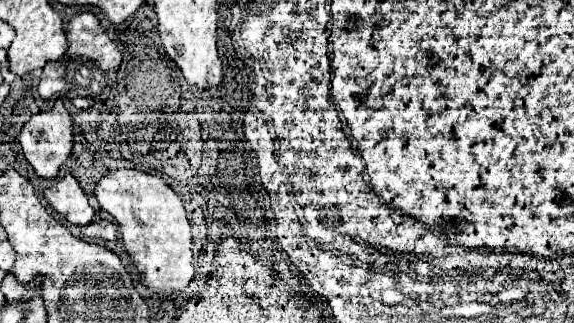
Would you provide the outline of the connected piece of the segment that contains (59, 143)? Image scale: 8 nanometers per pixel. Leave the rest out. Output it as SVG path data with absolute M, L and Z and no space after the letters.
M57 99L52 109L41 111L33 115L21 129L19 143L23 147L23 155L29 161L29 165L35 169L39 177L53 179L59 175L61 165L69 159L73 149L73 129L71 129L71 115L65 109L61 99Z

